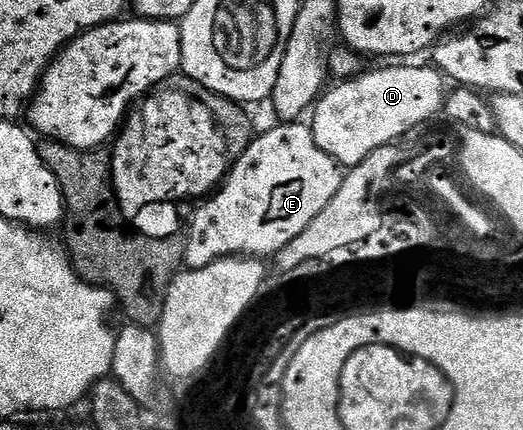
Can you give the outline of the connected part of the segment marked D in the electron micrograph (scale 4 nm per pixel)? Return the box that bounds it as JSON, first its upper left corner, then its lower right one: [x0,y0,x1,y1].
[311,67,447,169]

